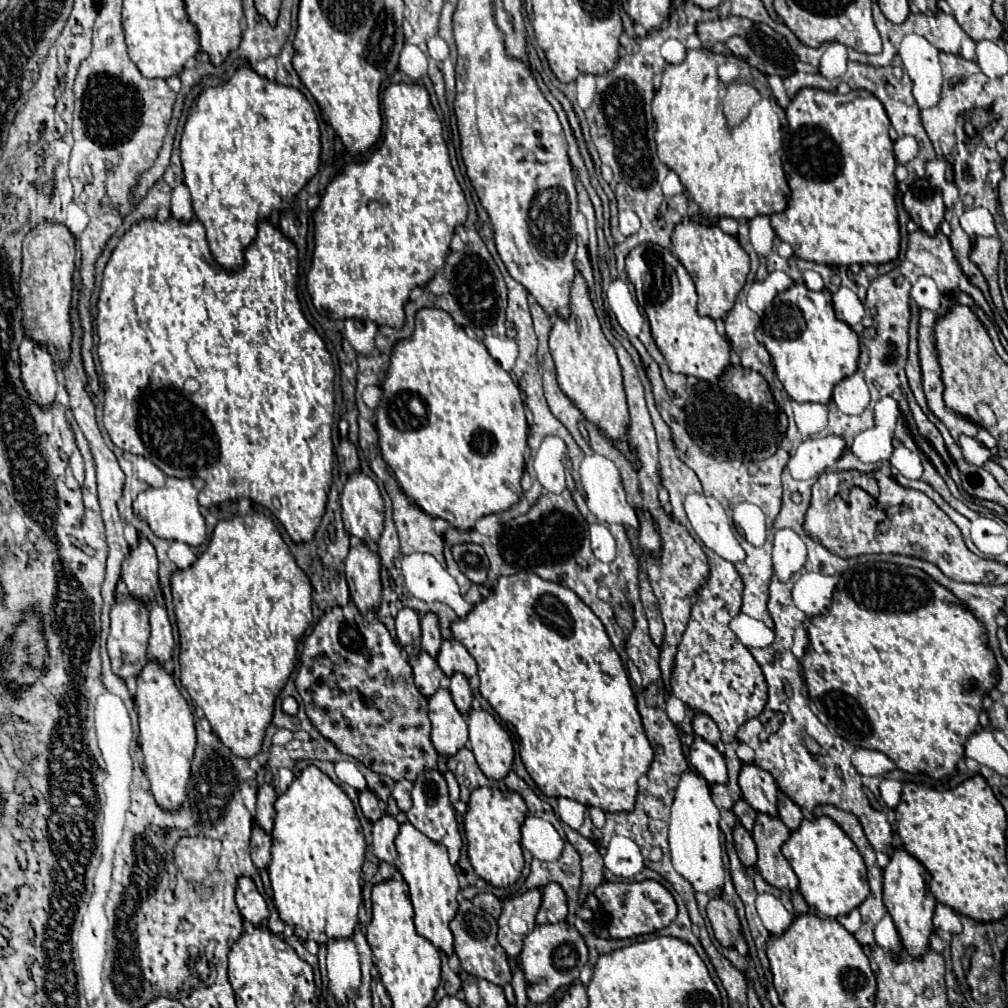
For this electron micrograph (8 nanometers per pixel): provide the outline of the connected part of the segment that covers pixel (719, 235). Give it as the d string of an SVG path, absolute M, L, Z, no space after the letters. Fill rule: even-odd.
M682 220L672 234L672 252L696 284L698 314L710 316L712 320L724 318L732 310L738 292L744 288L750 270L750 258L738 240L730 234L724 234L718 226L702 226L692 220Z

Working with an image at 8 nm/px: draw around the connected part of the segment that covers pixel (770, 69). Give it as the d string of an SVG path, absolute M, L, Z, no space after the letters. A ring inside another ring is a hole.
M726 16L726 18L698 24L698 38L702 40L706 50L712 50L712 52L724 54L724 56L736 56L736 58L748 62L750 66L758 68L762 74L788 78L788 76L792 76L792 72L796 72L798 56L792 52L786 38L780 36L778 32L774 32L768 24L756 24L756 22L752 22L748 18L740 18L740 16Z

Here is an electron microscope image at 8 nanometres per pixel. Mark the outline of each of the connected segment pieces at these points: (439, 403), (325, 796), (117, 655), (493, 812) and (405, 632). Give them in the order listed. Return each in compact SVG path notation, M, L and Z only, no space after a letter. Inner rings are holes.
M422 308L416 312L412 336L392 346L380 388L382 398L374 414L384 462L394 472L404 494L412 496L426 514L470 530L478 518L506 512L520 500L520 480L528 450L522 392L512 376L488 354L486 346L470 338L448 312L440 308Z
M310 764L294 778L288 790L278 796L274 808L276 818L272 830L272 862L268 866L268 874L280 918L296 928L296 936L300 940L314 940L322 944L330 938L352 936L354 926L358 924L358 910L362 906L360 872L366 852L364 834L352 800L320 768Z
M126 594L126 600L122 604L116 602L112 606L110 620L112 620L112 624L110 624L110 634L108 634L106 646L108 646L108 656L112 662L112 672L126 682L128 678L136 678L148 662L146 660L146 646L148 646L148 638L150 638L148 612L140 600Z
M484 786L470 794L468 810L464 814L466 852L474 872L496 888L512 886L522 874L524 856L520 846L520 826L526 820L526 812L526 802L512 790L490 790Z
M402 608L396 616L396 636L408 656L420 654L420 618L414 610Z

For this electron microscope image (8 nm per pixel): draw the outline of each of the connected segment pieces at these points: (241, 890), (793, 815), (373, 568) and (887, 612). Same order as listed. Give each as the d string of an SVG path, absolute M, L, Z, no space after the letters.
M240 878L238 880L236 904L238 904L238 910L244 918L244 922L248 922L250 926L258 928L258 926L266 924L266 920L270 916L268 906L266 906L264 898L260 896L260 892L256 890L256 884L250 878Z
M778 794L778 816L780 820L794 832L800 822L802 822L802 810L786 796L786 794Z
M358 544L350 550L344 572L350 588L350 598L360 612L378 610L382 600L382 586L380 586L380 558L372 554L366 544Z
M870 562L866 564L866 570L846 570L840 576L840 600L838 602L834 600L826 614L814 616L810 620L808 638L810 638L810 646L806 650L806 656L802 658L802 668L806 672L806 686L810 692L810 700L816 706L816 712L820 716L828 716L820 720L828 728L836 730L836 734L848 740L852 746L884 752L904 772L926 774L936 780L950 780L950 776L956 770L956 764L964 758L964 744L968 736L972 736L980 726L978 716L984 710L982 702L990 694L990 690L996 688L998 684L998 664L988 646L984 624L968 608L964 608L962 602L950 590L946 590L936 580L932 580L924 570L898 566L892 562Z

